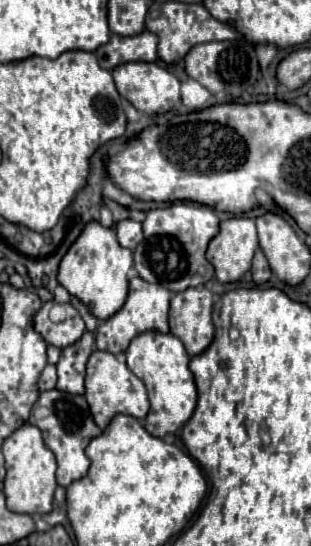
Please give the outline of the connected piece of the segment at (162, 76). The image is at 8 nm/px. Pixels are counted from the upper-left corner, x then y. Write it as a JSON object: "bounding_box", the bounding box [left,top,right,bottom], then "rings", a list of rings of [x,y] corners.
{"bounding_box":[112,62,180,116],"rings":[[[128,62],[128,64],[116,66],[112,70],[112,76],[114,76],[116,90],[120,92],[120,96],[126,98],[136,110],[144,114],[150,114],[150,116],[166,114],[180,102],[178,78],[154,62]]]}

